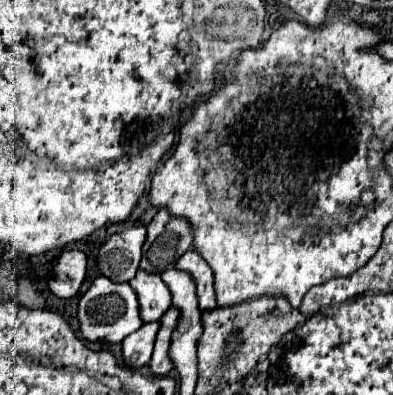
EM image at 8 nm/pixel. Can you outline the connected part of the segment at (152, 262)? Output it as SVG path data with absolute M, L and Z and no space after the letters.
M160 208L148 224L140 268L148 272L162 272L192 246L192 238L192 224L186 218L170 216L168 210Z

